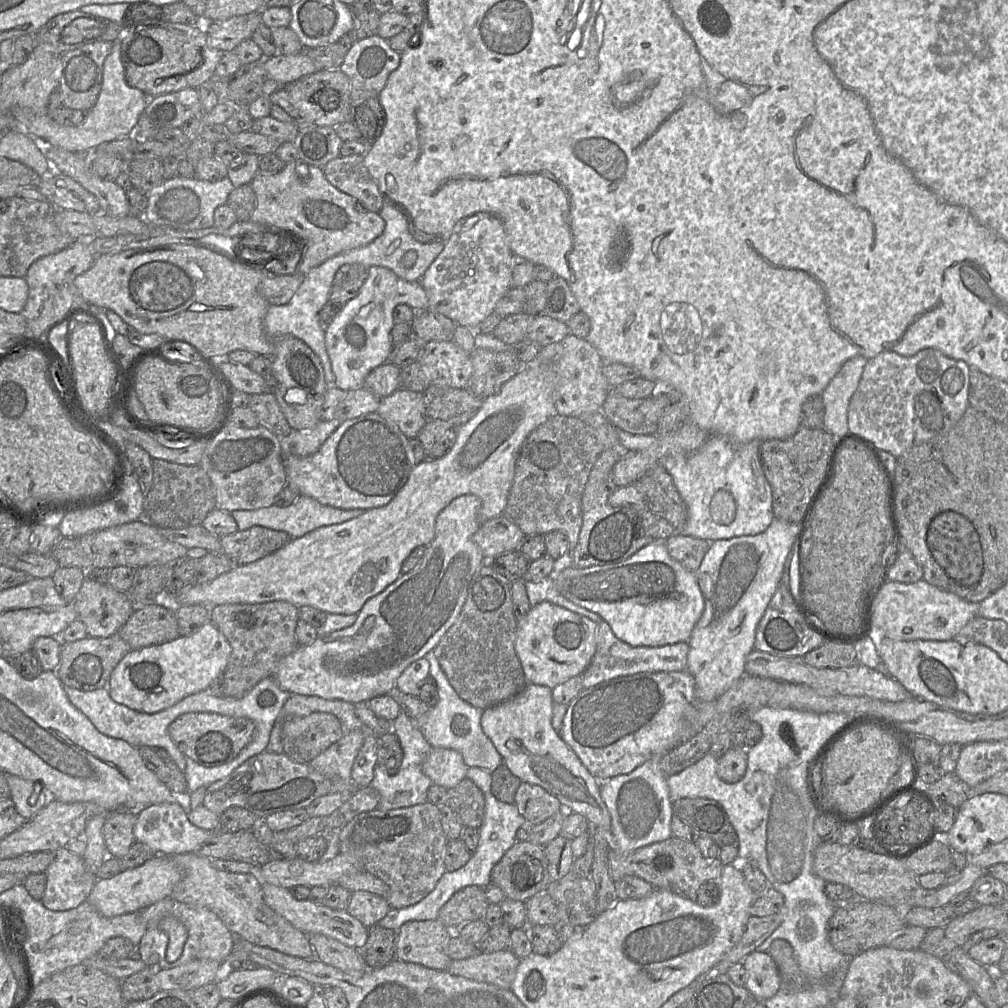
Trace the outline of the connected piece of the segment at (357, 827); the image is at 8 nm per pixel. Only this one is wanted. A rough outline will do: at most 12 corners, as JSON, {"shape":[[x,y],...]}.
{"shape":[[437,805],[358,814],[340,853],[389,887],[391,908],[446,872]]}

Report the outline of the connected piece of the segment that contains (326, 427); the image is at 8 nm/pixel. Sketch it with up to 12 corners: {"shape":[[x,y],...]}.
{"shape":[[320,421],[293,431],[290,453],[306,457],[318,451],[342,422]]}

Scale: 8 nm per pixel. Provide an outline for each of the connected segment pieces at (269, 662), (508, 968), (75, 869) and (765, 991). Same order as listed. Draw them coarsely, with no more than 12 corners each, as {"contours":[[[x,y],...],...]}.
{"contours":[[[223,604],[210,621],[232,651],[225,696],[240,698],[298,646],[299,607]],[[510,949],[452,961],[447,971],[510,990],[520,960]],[[59,848],[45,870],[41,902],[78,907],[97,875],[82,856]],[[752,951],[741,962],[757,1001],[773,997],[781,976],[772,957]]]}

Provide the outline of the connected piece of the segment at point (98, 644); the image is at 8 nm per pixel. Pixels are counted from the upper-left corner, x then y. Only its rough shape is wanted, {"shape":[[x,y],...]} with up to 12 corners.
{"shape":[[118,634],[62,643],[64,687],[107,689],[131,650]]}

